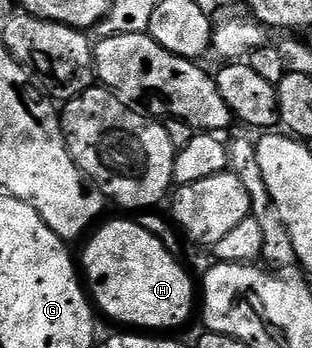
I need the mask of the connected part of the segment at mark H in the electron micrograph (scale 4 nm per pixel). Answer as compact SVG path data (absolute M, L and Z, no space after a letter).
M108 220L85 241L86 253L83 254L82 260L80 256L80 268L84 273L84 280L93 303L99 309L102 307L112 319L119 320L122 326L129 326L134 330L178 328L181 324L188 323L190 311L193 308L195 311L196 308L196 284L195 281L194 284L190 281L185 266L181 264L183 261L173 256L162 245L160 238L144 230L141 223L134 221L133 224L130 220Z

